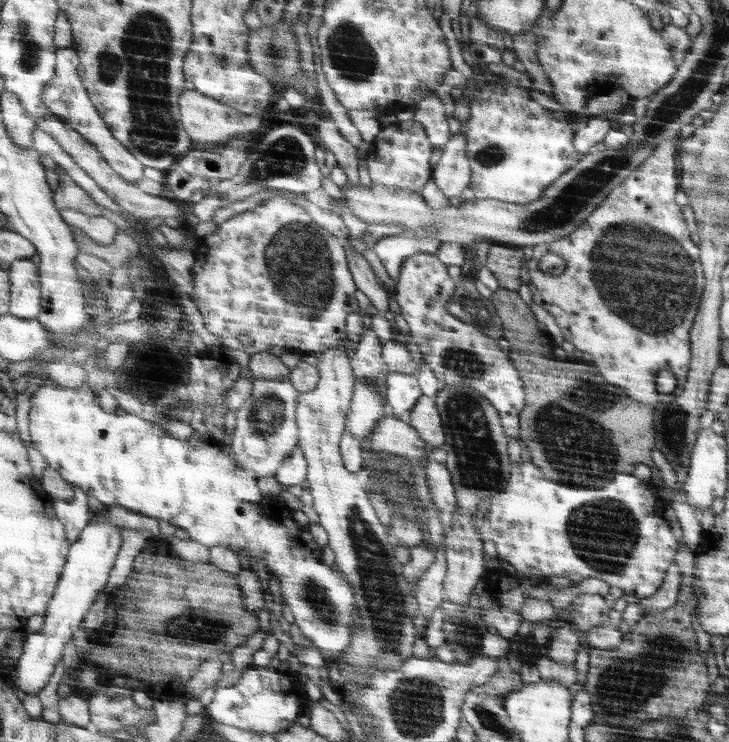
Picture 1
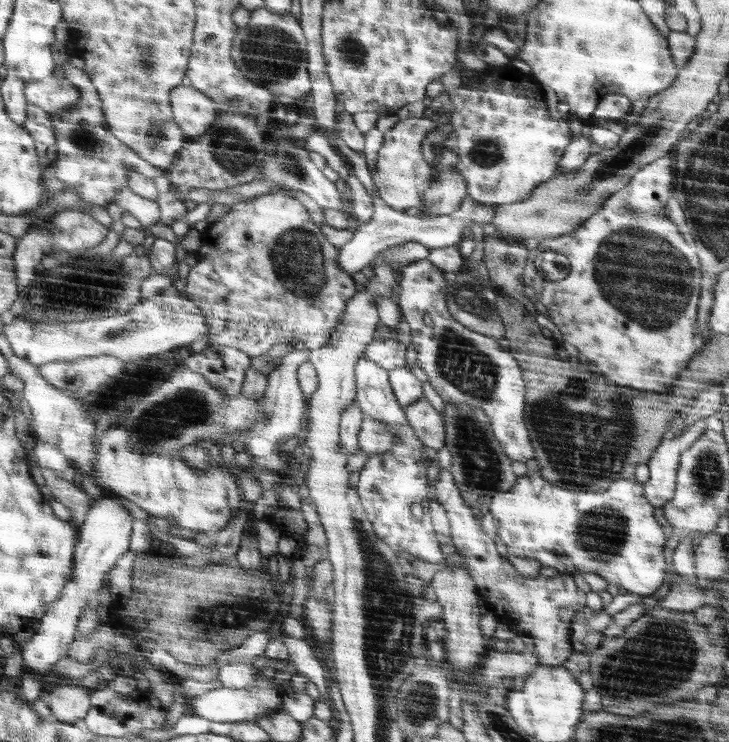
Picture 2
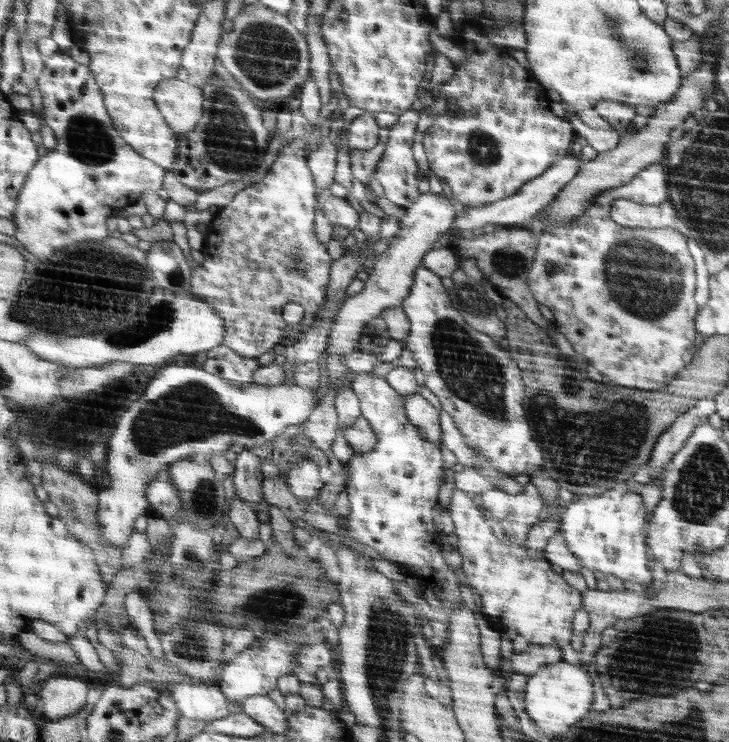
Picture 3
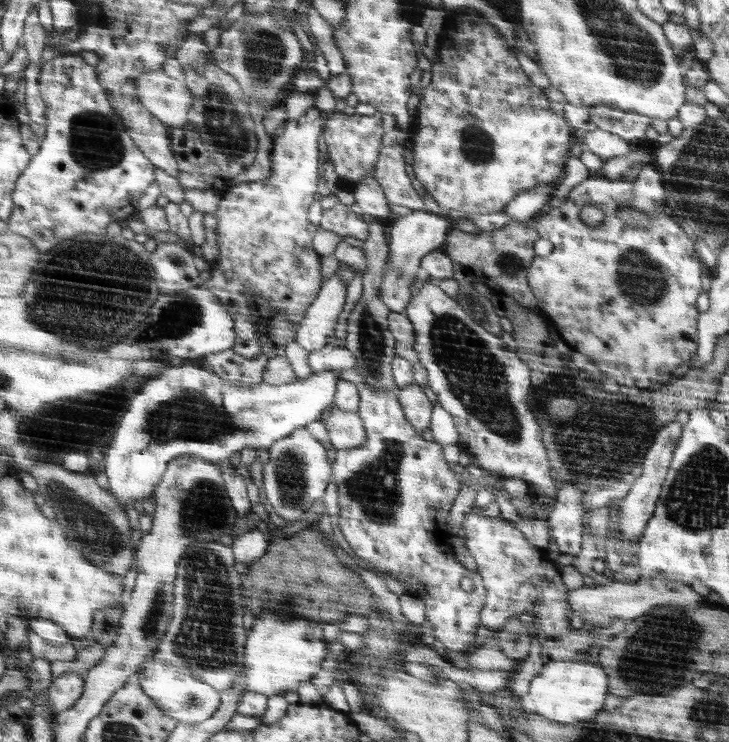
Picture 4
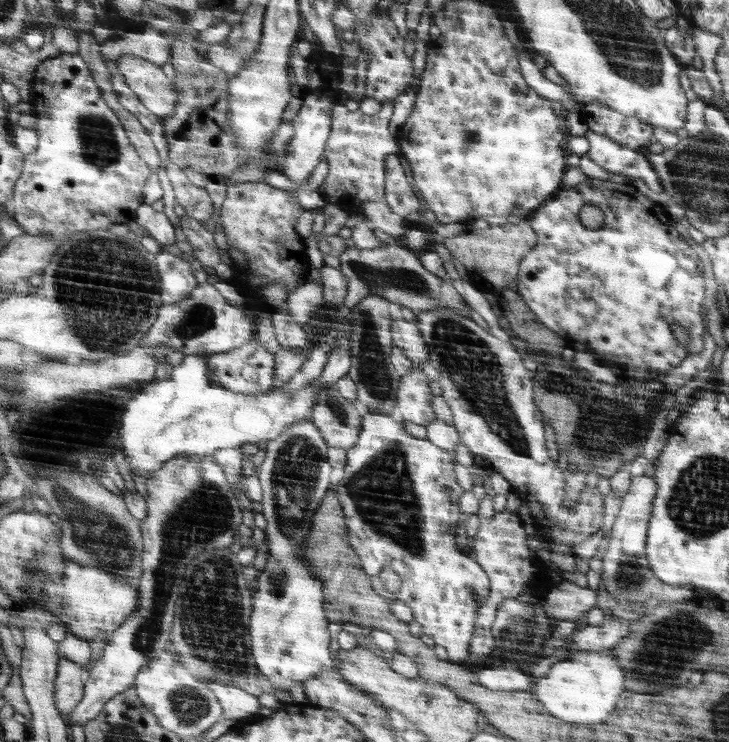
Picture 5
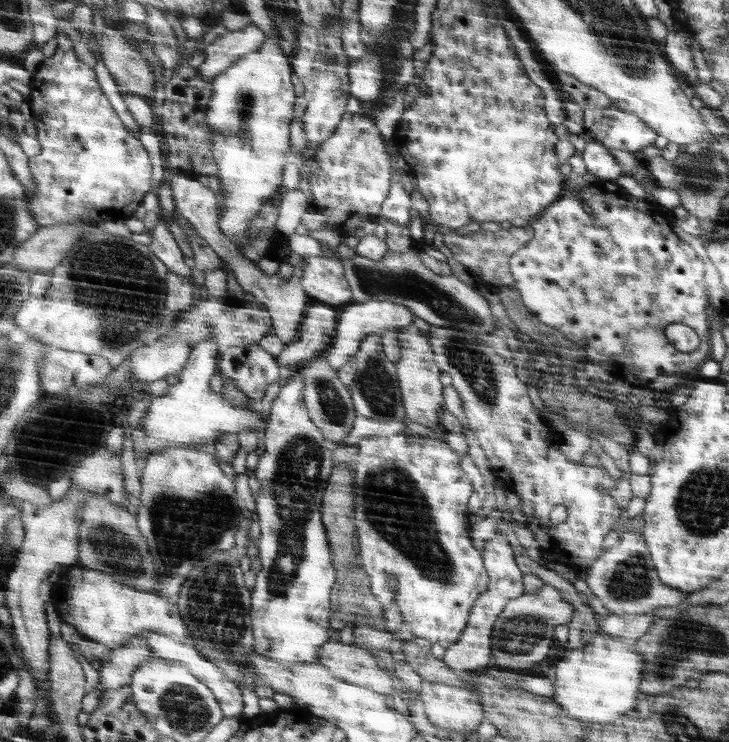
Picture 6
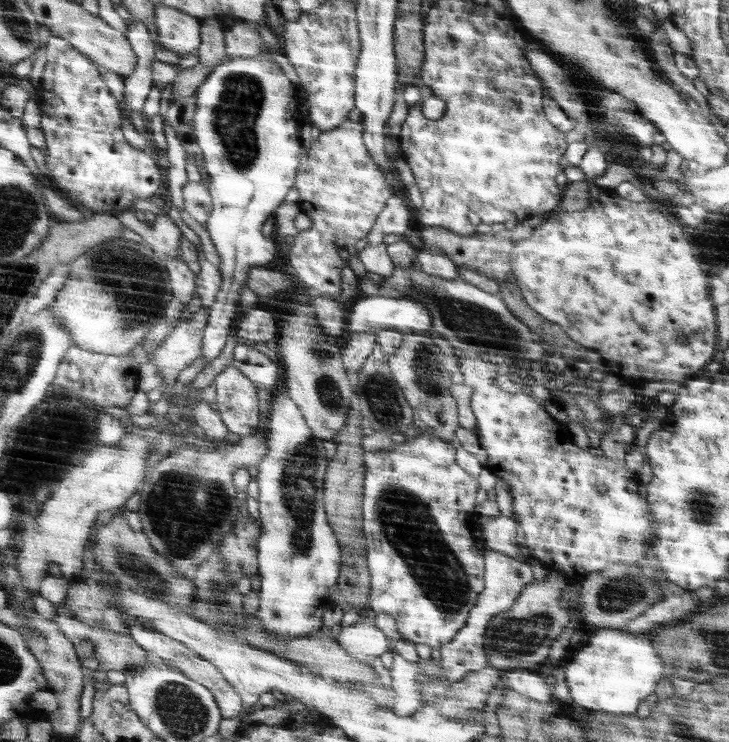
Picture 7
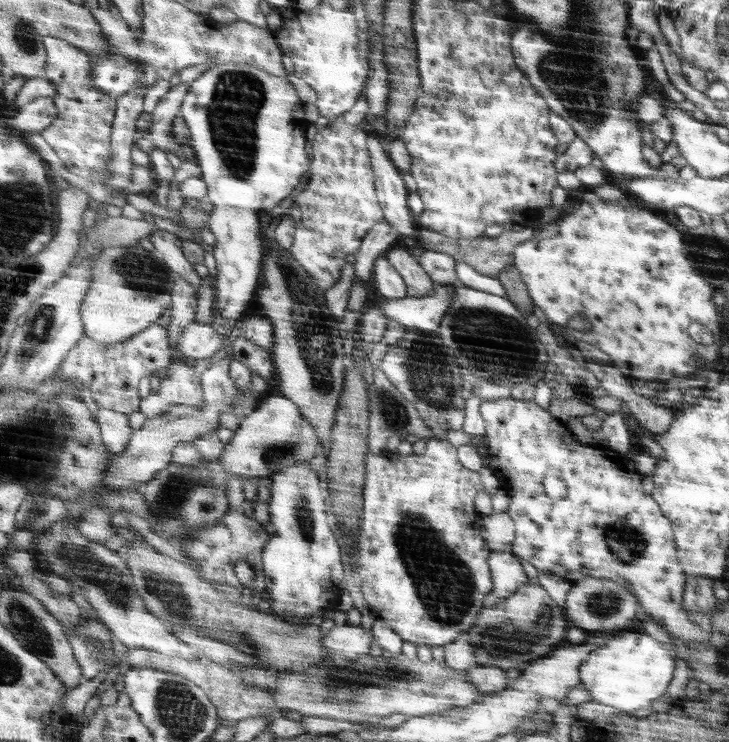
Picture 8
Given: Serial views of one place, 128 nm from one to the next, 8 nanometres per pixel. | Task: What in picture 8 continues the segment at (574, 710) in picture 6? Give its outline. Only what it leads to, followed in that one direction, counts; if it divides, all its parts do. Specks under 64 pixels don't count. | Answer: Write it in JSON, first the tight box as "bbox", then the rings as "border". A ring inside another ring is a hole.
{"bbox":[580,632,674,712],"border":[[[630,632],[614,636],[606,644],[588,653],[588,660],[580,665],[580,685],[588,690],[591,702],[610,704],[622,712],[646,712],[650,702],[663,696],[666,686],[674,677],[674,652],[666,644],[650,635]],[[648,706],[648,708],[644,708]]]}

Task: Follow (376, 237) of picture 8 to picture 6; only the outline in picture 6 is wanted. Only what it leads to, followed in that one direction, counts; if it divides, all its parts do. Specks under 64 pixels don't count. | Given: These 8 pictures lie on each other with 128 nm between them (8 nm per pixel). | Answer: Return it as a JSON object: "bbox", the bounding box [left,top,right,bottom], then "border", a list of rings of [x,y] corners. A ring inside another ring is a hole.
{"bbox":[379,169,412,225],"border":[[[393,169],[390,177],[390,190],[386,200],[382,203],[379,215],[398,223],[398,225],[408,225],[412,218],[410,216],[411,208],[410,194],[404,189],[404,185],[400,181],[400,174]]]}

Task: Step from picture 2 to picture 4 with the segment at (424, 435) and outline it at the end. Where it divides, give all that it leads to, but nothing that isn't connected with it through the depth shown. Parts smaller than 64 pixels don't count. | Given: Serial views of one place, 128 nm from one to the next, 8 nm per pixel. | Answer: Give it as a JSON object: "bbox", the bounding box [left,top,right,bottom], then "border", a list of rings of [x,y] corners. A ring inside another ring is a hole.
{"bbox":[397,382,432,433],"border":[[[415,382],[406,384],[404,388],[397,390],[399,402],[403,406],[408,422],[420,433],[427,428],[430,429],[432,413],[432,404],[424,396],[424,392]]]}

